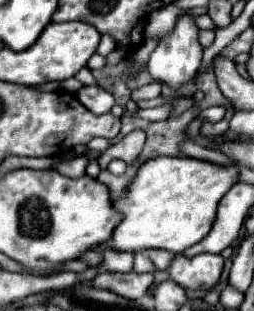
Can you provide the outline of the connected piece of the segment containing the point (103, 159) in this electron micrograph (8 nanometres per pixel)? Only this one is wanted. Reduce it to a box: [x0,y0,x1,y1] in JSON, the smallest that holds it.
[98,130,146,170]

